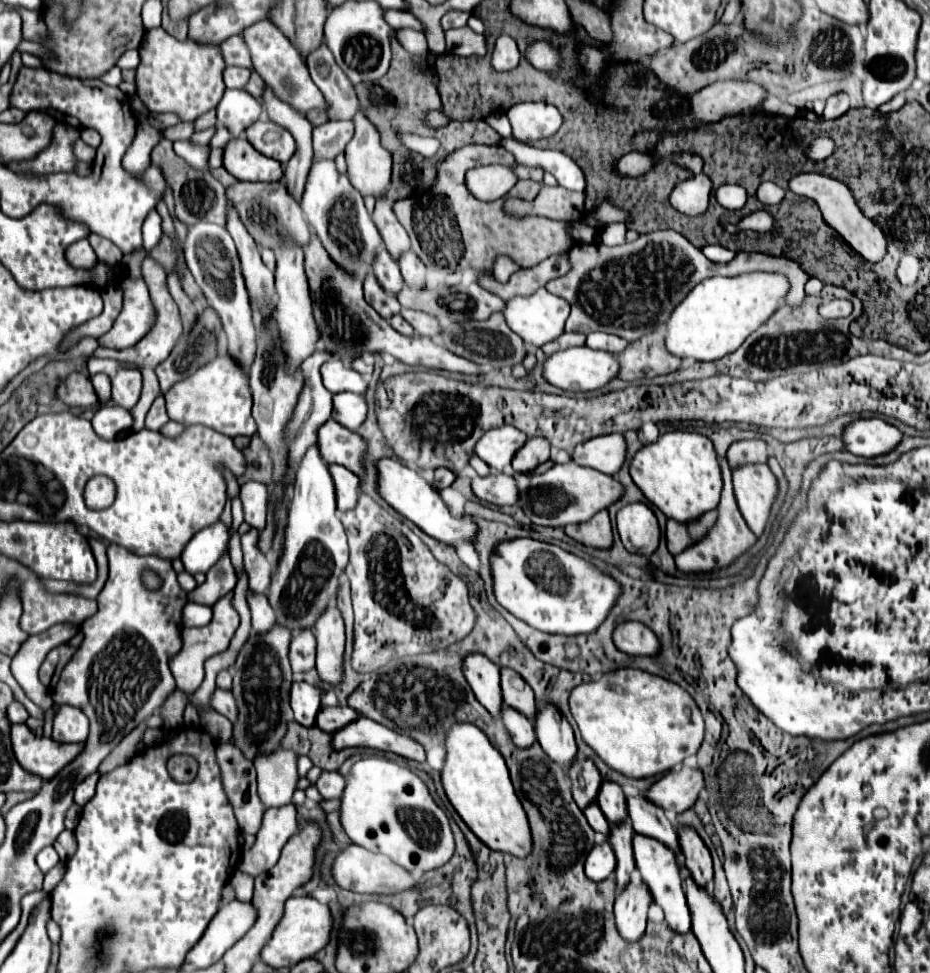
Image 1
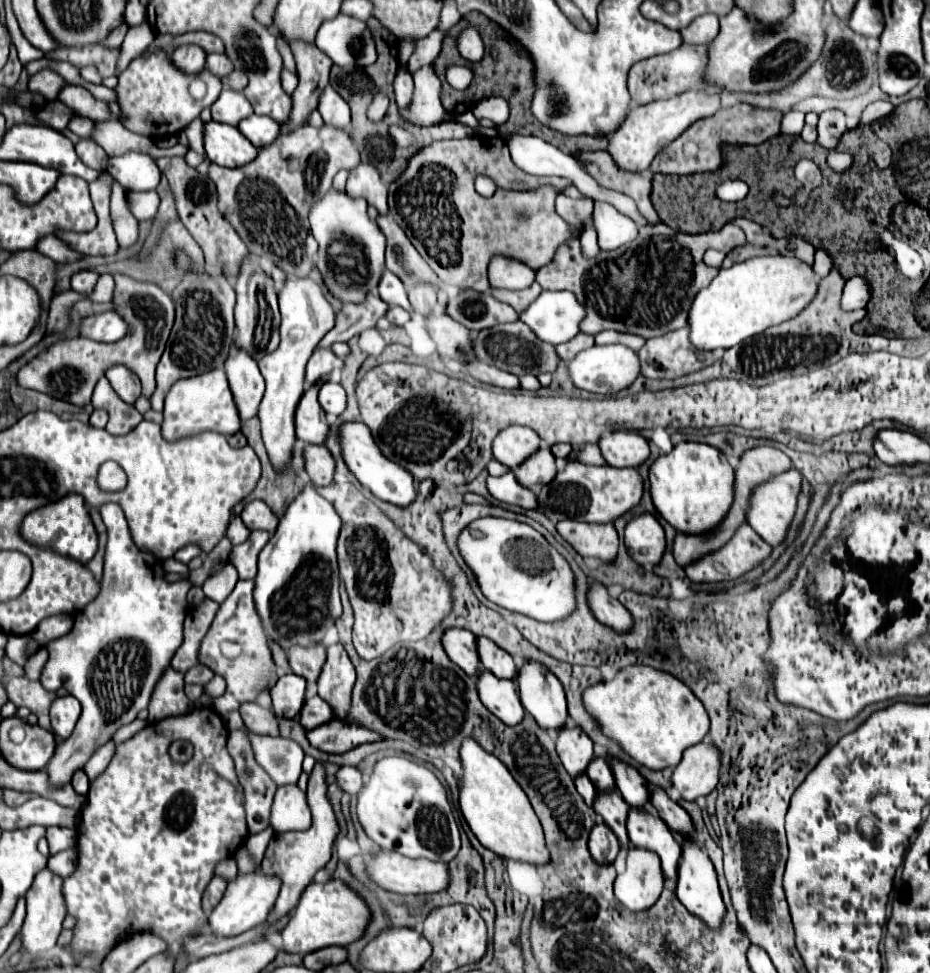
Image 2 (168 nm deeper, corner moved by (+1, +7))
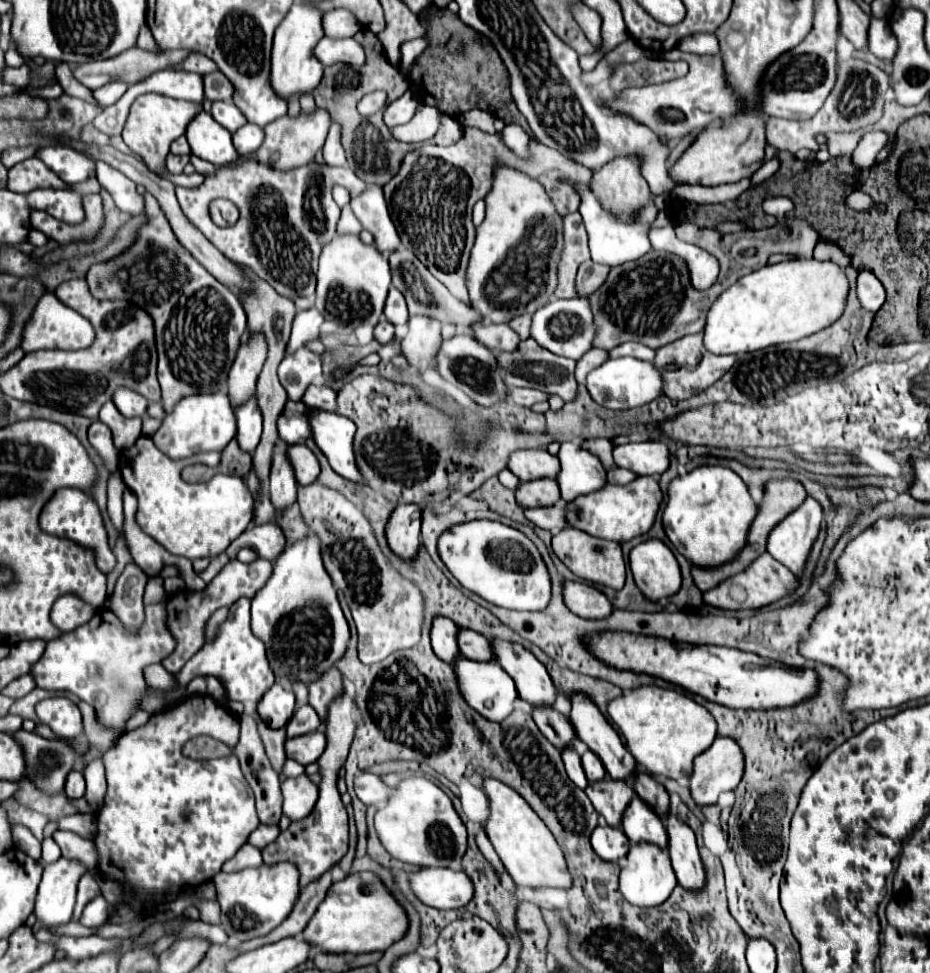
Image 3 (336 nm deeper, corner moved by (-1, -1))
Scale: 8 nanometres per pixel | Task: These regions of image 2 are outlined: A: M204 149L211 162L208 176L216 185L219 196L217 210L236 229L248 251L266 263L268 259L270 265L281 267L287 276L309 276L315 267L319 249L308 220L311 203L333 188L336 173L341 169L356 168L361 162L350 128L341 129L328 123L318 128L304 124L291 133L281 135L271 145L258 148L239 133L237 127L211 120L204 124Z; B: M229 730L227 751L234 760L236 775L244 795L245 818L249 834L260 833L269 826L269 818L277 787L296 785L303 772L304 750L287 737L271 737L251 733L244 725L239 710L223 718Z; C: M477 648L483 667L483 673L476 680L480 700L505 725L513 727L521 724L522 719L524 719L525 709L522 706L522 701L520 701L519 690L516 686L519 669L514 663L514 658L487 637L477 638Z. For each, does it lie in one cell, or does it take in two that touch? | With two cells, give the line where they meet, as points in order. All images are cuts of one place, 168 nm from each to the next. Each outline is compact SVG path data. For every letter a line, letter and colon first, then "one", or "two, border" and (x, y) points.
A: two, border (259, 148), (253, 160), (240, 166), (228, 167), (211, 163)
B: two, border (229, 732), (233, 729), (238, 729), (247, 737), (257, 764), (277, 786)
C: two, border (483, 670), (488, 670), (500, 678), (515, 681)

